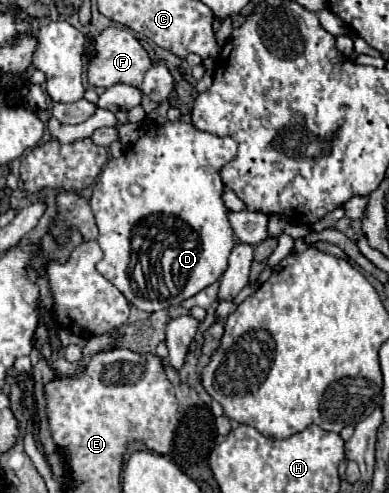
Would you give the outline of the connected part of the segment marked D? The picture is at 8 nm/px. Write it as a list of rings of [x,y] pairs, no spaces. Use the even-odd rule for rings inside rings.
[[[174,121],[162,127],[146,129],[134,147],[104,165],[90,197],[92,213],[100,229],[98,245],[104,253],[96,269],[138,309],[154,313],[166,309],[168,305],[180,305],[184,299],[190,299],[204,287],[218,281],[226,271],[228,255],[236,241],[230,221],[226,221],[228,209],[222,201],[224,183],[218,169],[222,169],[234,153],[234,139],[214,137],[194,129],[192,123]],[[132,183],[142,185],[142,195],[134,197],[128,191],[128,185]]]

